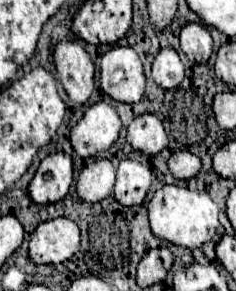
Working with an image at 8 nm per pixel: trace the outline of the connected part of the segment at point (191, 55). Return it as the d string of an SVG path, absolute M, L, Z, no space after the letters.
M188 23L180 33L180 47L190 63L206 65L212 55L212 37L210 31L198 23Z

